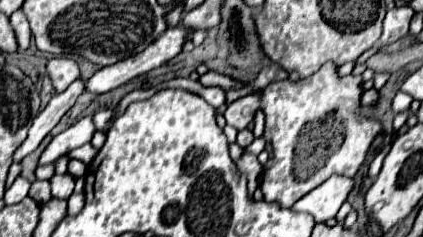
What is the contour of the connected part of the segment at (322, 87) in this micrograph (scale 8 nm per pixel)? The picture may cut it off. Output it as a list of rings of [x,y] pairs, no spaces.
[[[327,63],[323,65],[323,69],[319,69],[319,73],[301,79],[299,83],[293,83],[291,79],[273,81],[271,87],[265,87],[263,95],[257,97],[259,107],[265,113],[265,133],[271,133],[271,145],[273,145],[260,182],[265,201],[277,201],[281,207],[291,207],[297,199],[301,199],[311,189],[319,187],[335,173],[353,177],[361,167],[361,163],[365,161],[371,141],[375,139],[377,133],[381,133],[381,123],[361,113],[359,105],[361,77],[353,75],[339,77],[335,71],[337,65]]]

